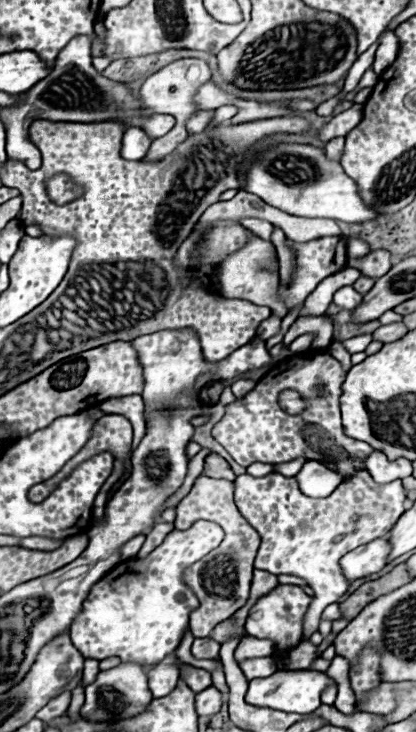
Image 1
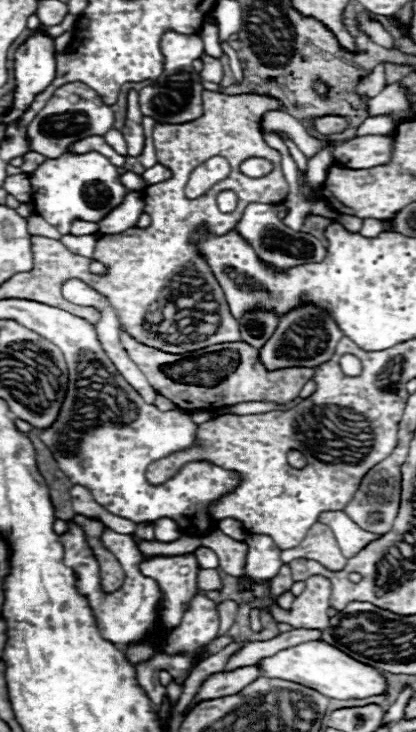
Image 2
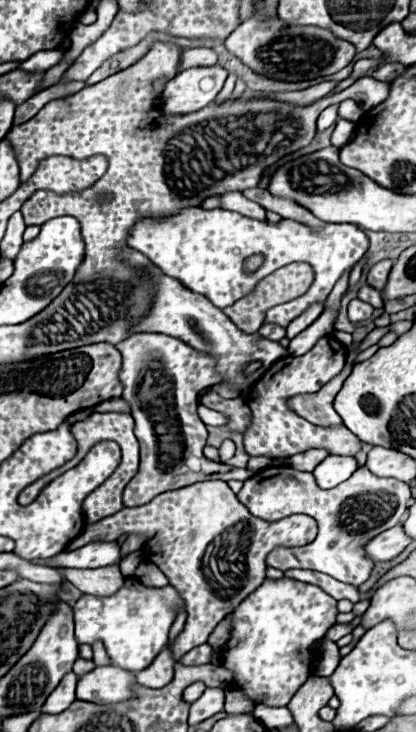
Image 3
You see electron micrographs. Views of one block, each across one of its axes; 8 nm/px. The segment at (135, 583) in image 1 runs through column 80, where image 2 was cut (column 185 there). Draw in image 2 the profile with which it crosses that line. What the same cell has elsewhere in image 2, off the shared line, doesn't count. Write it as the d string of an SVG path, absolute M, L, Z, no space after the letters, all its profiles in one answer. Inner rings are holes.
M198 592L190 600L190 608L184 612L182 624L178 630L168 634L166 644L160 648L164 654L182 654L182 652L196 652L198 648L206 646L210 640L216 638L220 624L220 616L216 610L216 604L206 598L202 592Z

